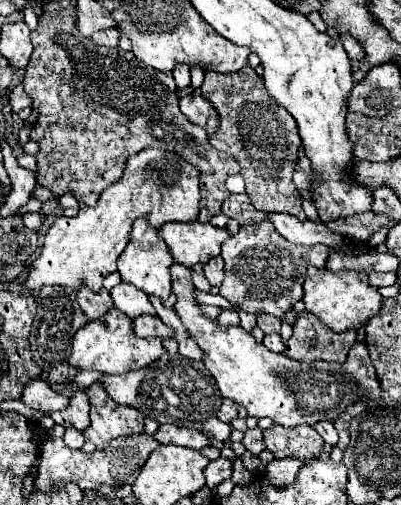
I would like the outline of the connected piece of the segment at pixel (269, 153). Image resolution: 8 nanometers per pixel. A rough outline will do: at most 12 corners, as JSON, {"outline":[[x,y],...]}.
{"outline":[[248,64],[208,70],[210,136],[236,158],[252,204],[306,220],[292,182],[292,114]]}

